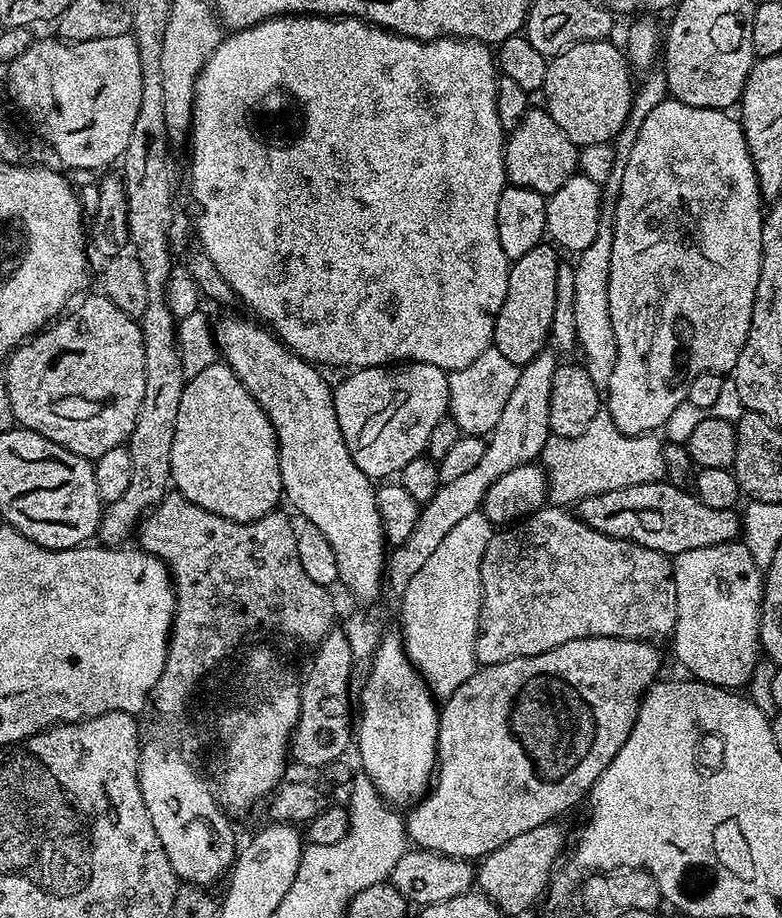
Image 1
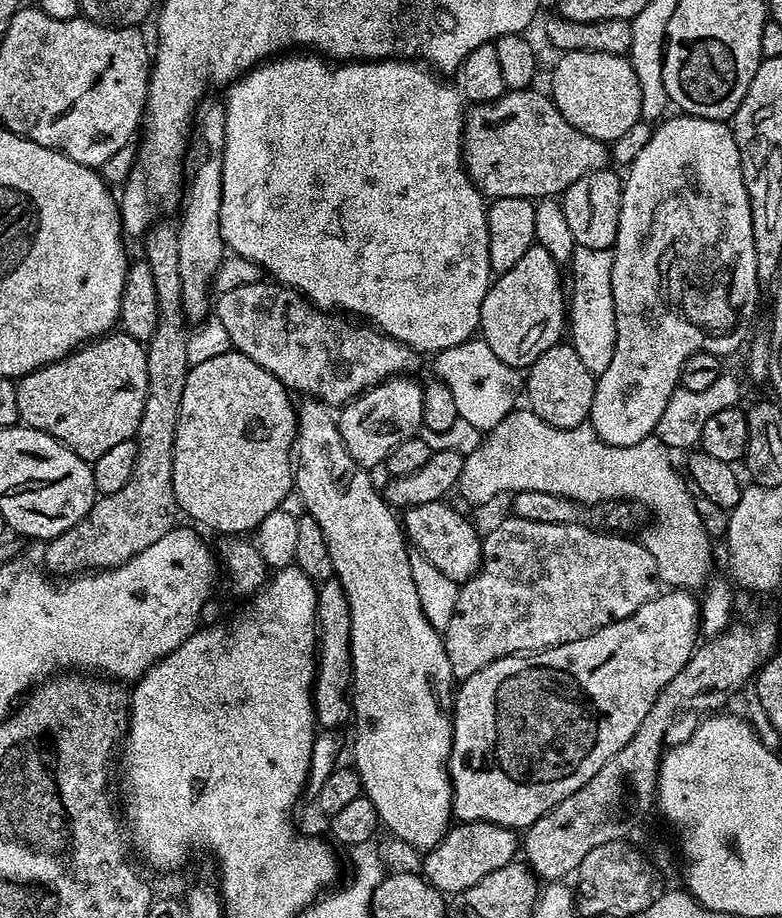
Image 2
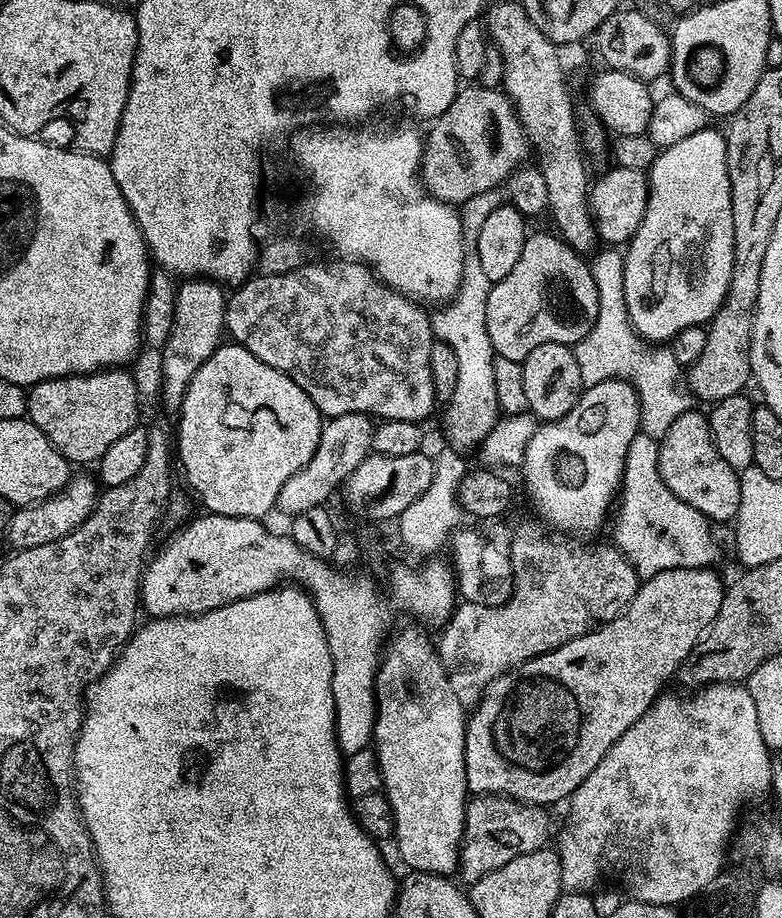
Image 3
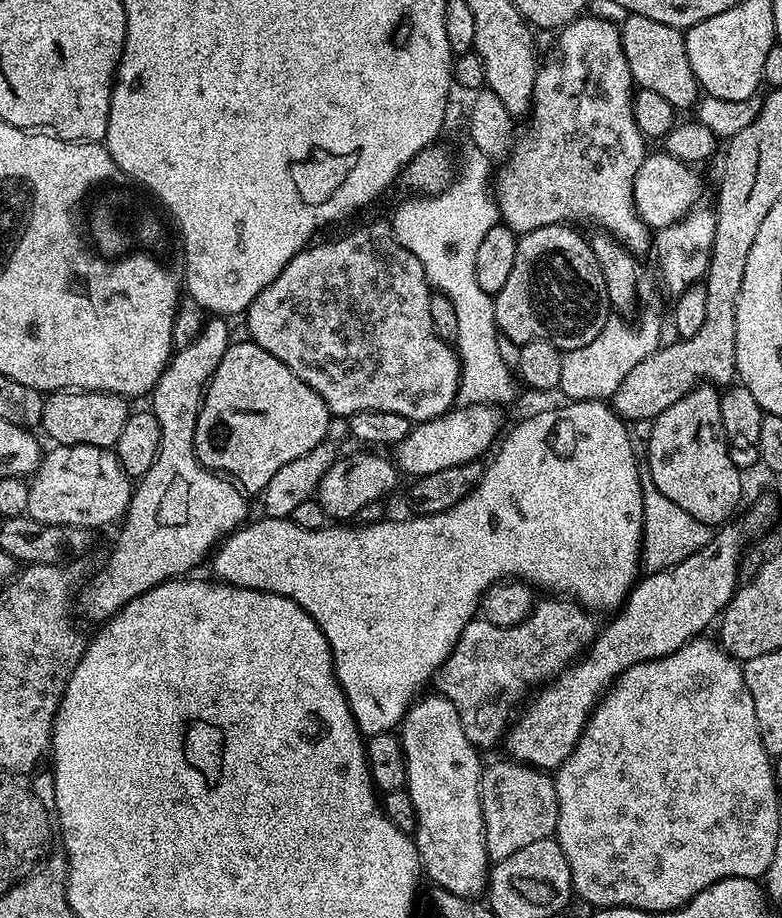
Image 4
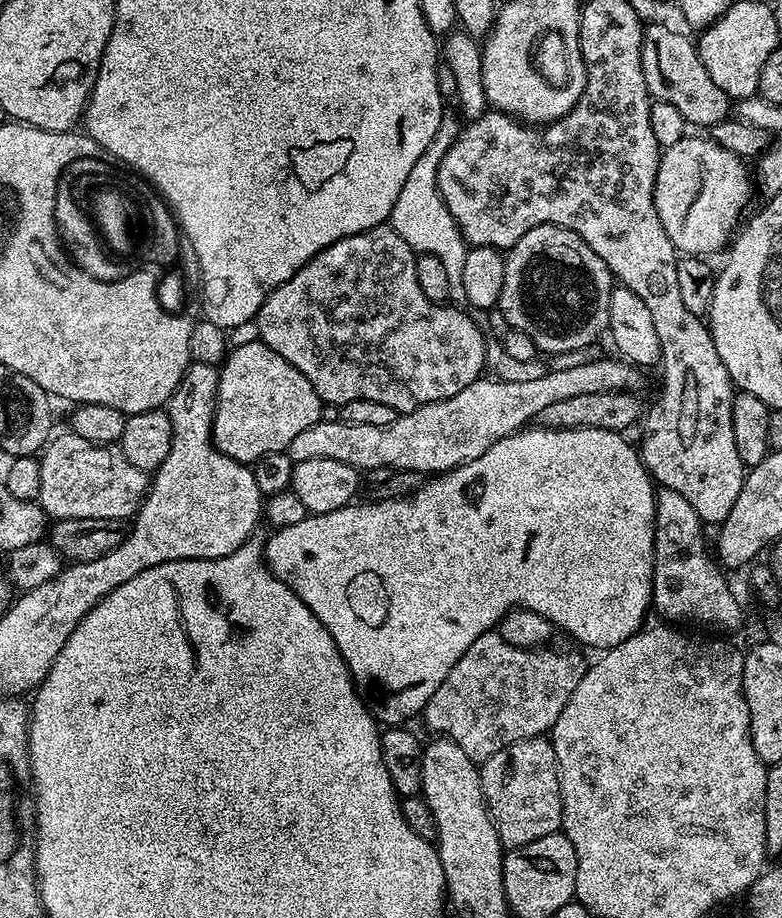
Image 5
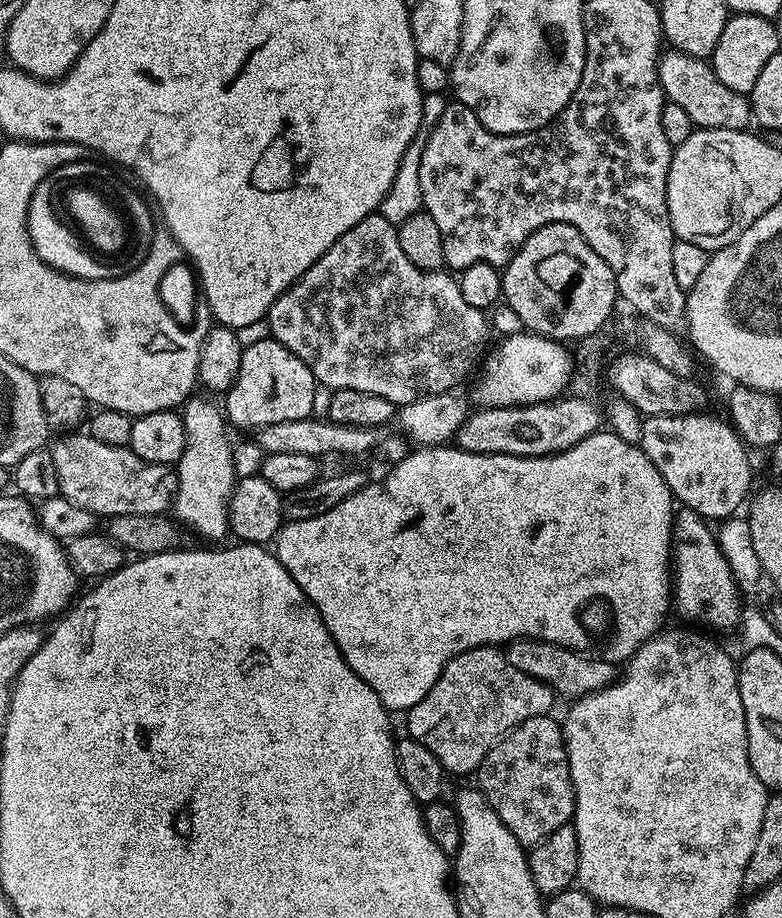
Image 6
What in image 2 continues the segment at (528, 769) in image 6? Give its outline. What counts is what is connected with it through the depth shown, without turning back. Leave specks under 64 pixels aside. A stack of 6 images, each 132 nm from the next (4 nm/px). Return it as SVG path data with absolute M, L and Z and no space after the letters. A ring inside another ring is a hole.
M456 822L449 827L438 846L427 849L423 856L424 879L442 893L455 894L462 890L470 890L470 886L474 886L474 882L482 882L486 874L513 863L518 856L518 836L513 829L490 822Z

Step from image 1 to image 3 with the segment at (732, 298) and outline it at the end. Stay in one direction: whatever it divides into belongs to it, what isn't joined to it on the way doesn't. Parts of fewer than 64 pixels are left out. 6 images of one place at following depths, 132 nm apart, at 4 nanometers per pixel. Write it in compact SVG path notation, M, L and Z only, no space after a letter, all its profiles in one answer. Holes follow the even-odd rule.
M715 126L698 130L698 134L690 134L690 138L682 138L682 142L674 142L674 146L663 149L657 155L652 167L647 169L648 201L646 214L626 245L623 253L625 262L625 300L626 310L629 312L629 322L637 335L649 342L668 342L682 330L699 324L707 325L724 304L724 299L730 286L730 274L734 274L734 206L730 202L730 174L728 173L728 141L725 133ZM610 380L585 387L570 414L537 427L524 451L522 471L524 484L532 495L532 504L541 516L539 519L549 529L584 538L587 532L598 531L607 516L609 519L620 491L620 480L624 477L630 442L634 442L636 433L640 431L639 410L639 396L635 388L625 380Z

